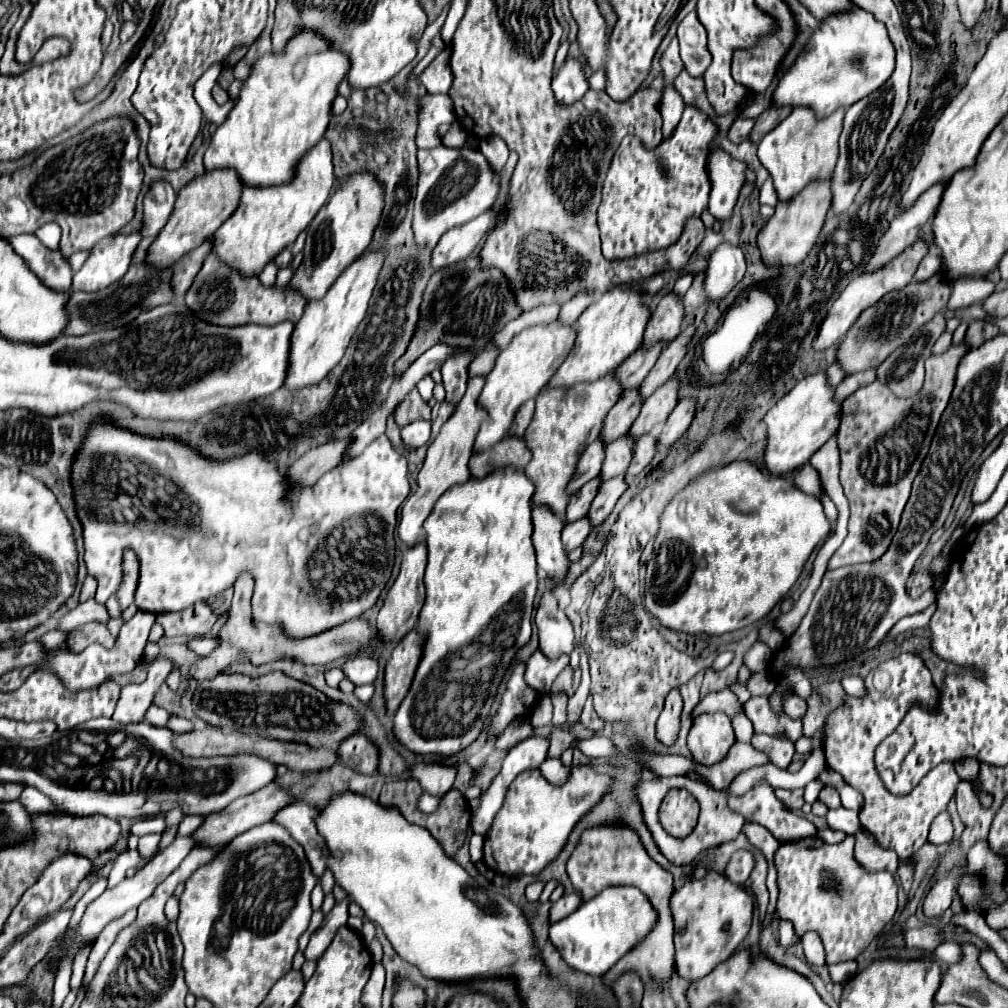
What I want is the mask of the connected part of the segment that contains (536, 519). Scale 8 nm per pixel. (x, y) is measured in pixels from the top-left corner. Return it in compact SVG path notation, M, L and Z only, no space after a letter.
M532 503L532 523L538 567L542 567L550 577L560 581L568 569L568 557L560 543L560 531L564 523L556 513L552 513L552 509L536 503Z

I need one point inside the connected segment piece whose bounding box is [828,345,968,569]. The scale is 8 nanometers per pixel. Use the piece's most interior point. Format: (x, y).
(883, 439)

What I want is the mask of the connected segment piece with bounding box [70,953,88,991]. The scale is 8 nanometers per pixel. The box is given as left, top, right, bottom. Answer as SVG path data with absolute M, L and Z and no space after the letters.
M80 953L80 957L76 957L76 961L72 965L72 979L70 979L70 989L72 991L78 991L78 987L82 983L84 969L86 969L86 959L88 959L88 955L86 953Z

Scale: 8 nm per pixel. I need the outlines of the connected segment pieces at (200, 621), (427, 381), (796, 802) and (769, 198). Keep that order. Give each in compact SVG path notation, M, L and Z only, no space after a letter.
M196 603L176 613L160 613L156 615L156 621L164 627L166 637L184 635L192 639L210 633L212 625L218 621L218 615L206 603Z
M426 375L424 379L420 379L416 387L418 387L418 391L420 391L420 395L422 395L422 399L424 399L424 401L430 401L430 399L432 399L434 381L432 381L432 377L430 377L430 375Z
M776 789L776 797L778 799L782 799L792 811L796 811L796 809L800 809L805 803L803 799L804 790L796 789L793 791L788 791L784 789Z
M768 179L768 181L760 187L760 203L772 205L772 207L778 205L778 197L776 197L776 189L774 189L774 185L772 185L772 179Z

